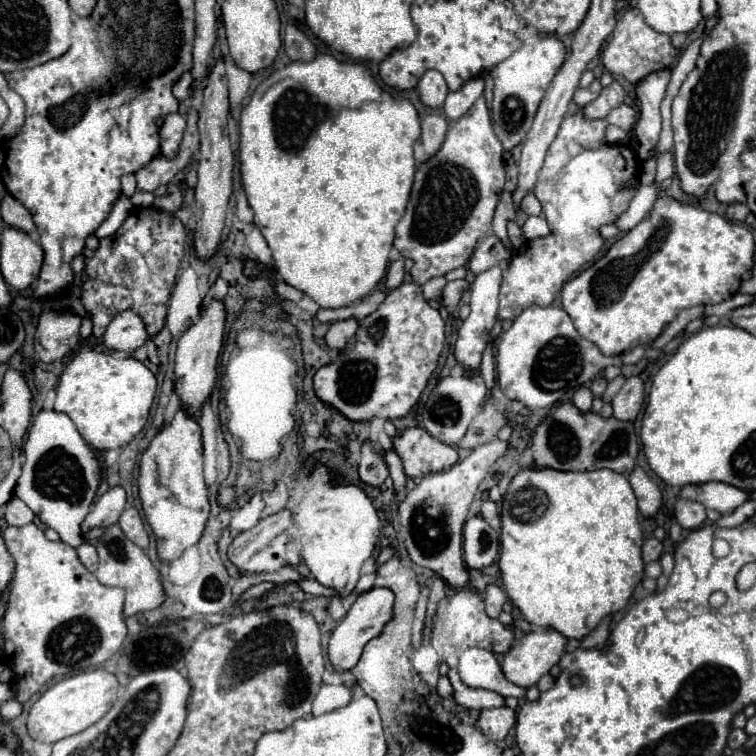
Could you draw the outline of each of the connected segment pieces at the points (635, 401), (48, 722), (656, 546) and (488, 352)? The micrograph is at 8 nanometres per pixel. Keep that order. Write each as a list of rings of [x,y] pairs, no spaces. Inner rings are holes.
[[[630,376],[626,384],[620,388],[620,392],[612,398],[614,416],[618,420],[632,422],[642,410],[642,402],[644,402],[644,382],[640,380],[640,376]]]
[[[94,668],[70,678],[64,678],[62,682],[50,686],[32,706],[28,714],[28,734],[34,740],[40,742],[58,742],[66,736],[78,734],[98,722],[116,702],[118,692],[118,680],[114,674],[106,672],[104,668]]]
[[[648,538],[642,546],[642,560],[644,562],[654,562],[662,556],[662,542],[656,538]]]
[[[487,344],[486,349],[482,356],[482,362],[480,369],[485,383],[487,384],[491,379],[496,380],[496,365],[493,359],[493,348],[494,344]]]

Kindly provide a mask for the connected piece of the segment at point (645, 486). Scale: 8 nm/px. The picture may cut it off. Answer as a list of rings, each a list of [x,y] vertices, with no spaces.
[[[636,466],[630,474],[630,486],[638,498],[640,514],[646,518],[654,518],[662,506],[662,494],[658,484],[640,466]]]

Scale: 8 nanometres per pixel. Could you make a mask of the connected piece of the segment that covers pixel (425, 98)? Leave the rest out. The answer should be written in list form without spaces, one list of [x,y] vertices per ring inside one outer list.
[[[428,70],[418,82],[418,90],[420,100],[430,108],[440,108],[448,96],[446,80],[438,70]]]

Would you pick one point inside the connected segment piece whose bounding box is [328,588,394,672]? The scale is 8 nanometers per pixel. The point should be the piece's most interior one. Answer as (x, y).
(366, 618)

